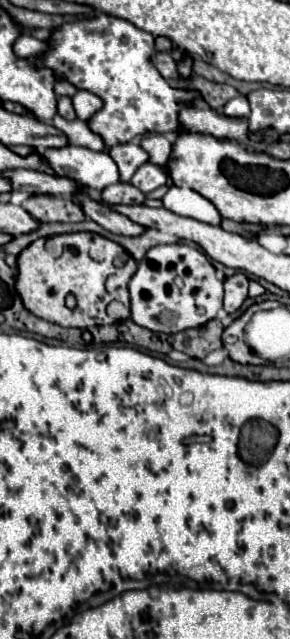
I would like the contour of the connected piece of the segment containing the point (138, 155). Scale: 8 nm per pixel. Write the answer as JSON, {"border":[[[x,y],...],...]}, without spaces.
{"border":[[[138,141],[120,143],[116,147],[110,147],[108,153],[120,169],[120,181],[130,181],[130,177],[136,173],[136,169],[150,159],[150,155],[140,147]]]}

